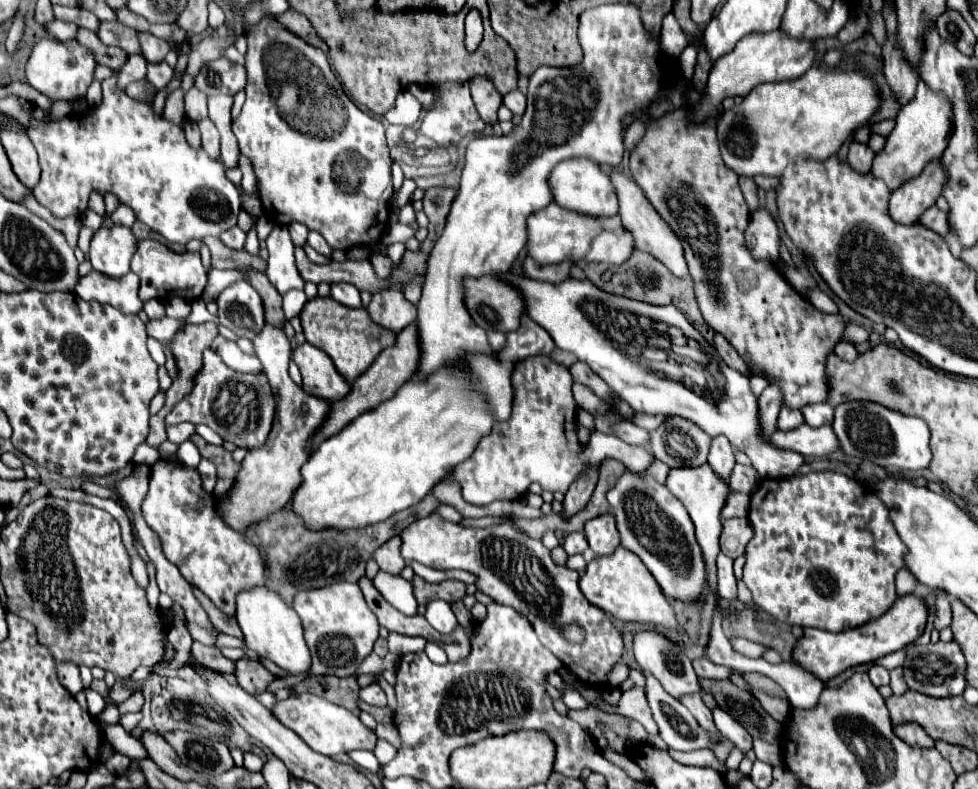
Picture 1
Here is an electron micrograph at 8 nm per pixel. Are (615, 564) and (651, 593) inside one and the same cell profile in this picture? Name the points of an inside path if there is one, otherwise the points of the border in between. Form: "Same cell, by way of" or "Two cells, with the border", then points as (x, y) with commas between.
Same cell, by way of (630, 586)

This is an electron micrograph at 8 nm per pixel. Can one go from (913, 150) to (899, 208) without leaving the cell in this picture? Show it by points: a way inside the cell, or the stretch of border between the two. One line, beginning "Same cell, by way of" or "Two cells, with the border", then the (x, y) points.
Two cells, with the border (891, 192), (904, 185), (905, 182), (911, 181), (920, 175), (928, 166), (928, 163), (939, 159)

